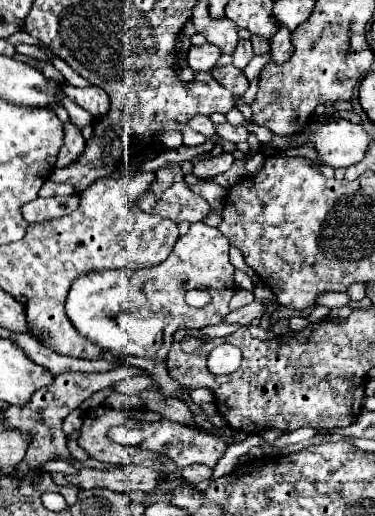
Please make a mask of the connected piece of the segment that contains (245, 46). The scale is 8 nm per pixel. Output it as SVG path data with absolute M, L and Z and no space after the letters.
M238 41L238 47L236 47L236 51L234 51L234 55L232 55L232 63L238 67L238 69L244 69L248 63L250 63L250 59L254 57L254 53L252 53L252 45L250 45L250 41Z

